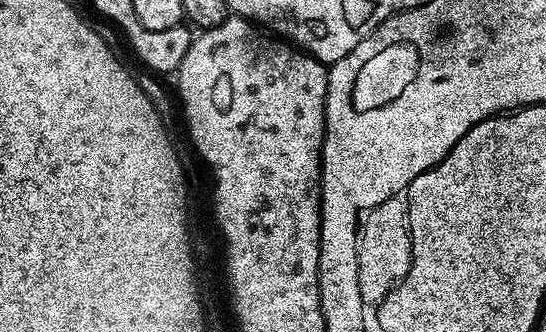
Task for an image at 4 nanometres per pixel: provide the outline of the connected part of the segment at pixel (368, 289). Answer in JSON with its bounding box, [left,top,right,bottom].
[358,195,412,308]

